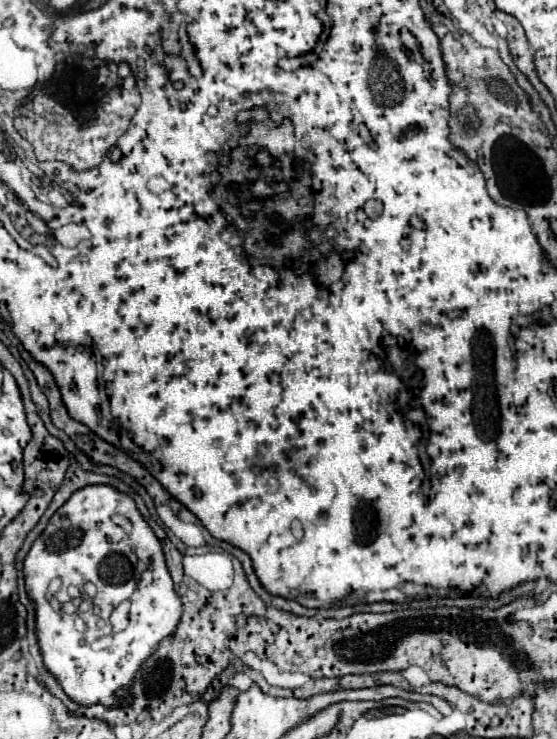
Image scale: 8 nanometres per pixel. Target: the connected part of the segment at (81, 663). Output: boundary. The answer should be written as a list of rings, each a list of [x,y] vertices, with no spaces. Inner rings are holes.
[[[104,484],[74,492],[74,496],[70,496],[70,500],[56,510],[50,524],[56,528],[52,542],[34,542],[24,560],[26,590],[36,604],[36,636],[44,666],[56,676],[64,692],[78,704],[128,704],[130,698],[118,700],[114,692],[132,684],[140,664],[154,652],[164,636],[174,634],[182,614],[182,604],[174,592],[160,540],[142,518],[136,502],[114,486]],[[114,514],[126,516],[132,522],[132,534],[126,534],[124,528],[112,520]],[[56,576],[60,576],[62,582],[76,586],[92,582],[98,588],[96,600],[100,608],[100,624],[96,624],[96,628],[92,628],[92,632],[84,638],[80,638],[78,630],[68,630],[68,622],[62,612],[58,612],[46,598],[48,584]],[[124,600],[132,602],[130,624],[122,632],[112,632],[108,618],[114,606]],[[94,636],[112,636],[112,644],[104,650],[94,650],[92,644],[80,644],[82,640],[92,642]]]

